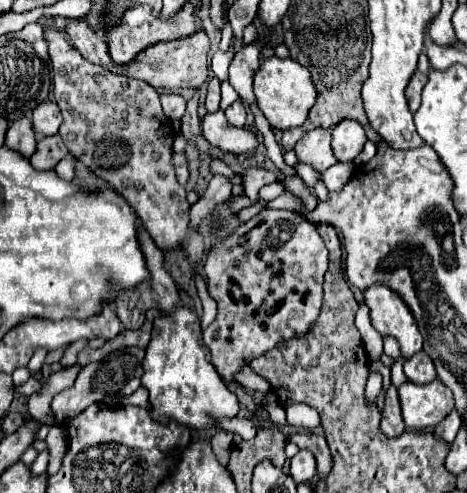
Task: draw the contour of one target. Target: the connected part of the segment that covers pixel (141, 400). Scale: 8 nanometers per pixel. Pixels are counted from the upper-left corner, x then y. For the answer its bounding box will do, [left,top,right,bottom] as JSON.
[120,387,150,409]

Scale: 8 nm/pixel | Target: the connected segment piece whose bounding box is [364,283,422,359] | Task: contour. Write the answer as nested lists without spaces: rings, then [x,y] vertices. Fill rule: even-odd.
[[[372,285],[364,291],[364,301],[370,309],[372,327],[380,335],[394,335],[400,343],[402,357],[408,359],[422,349],[422,335],[404,299],[388,285]]]

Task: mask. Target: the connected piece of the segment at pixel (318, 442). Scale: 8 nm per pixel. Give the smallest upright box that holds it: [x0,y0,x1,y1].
[288,431,332,477]

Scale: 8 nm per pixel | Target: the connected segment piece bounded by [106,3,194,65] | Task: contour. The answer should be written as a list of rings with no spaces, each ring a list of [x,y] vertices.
[[[186,3],[186,9],[182,9],[174,19],[166,21],[162,17],[152,17],[150,7],[132,7],[124,13],[124,19],[118,27],[112,27],[106,33],[106,43],[110,47],[110,57],[114,59],[114,63],[118,65],[128,65],[140,51],[144,51],[150,45],[156,43],[168,43],[180,37],[186,37],[194,31],[194,5]]]

